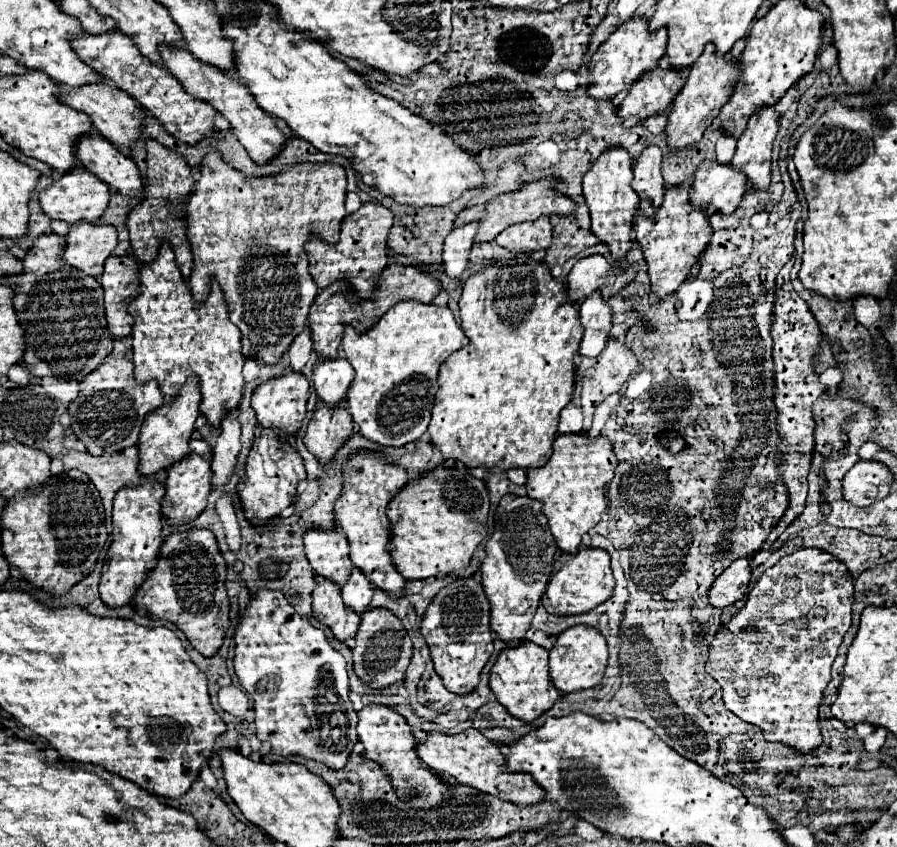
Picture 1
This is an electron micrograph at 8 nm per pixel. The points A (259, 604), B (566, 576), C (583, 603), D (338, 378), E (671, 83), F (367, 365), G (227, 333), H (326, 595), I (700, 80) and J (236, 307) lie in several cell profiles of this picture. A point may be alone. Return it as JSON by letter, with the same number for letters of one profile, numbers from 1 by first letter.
{"A":1,"B":2,"C":2,"D":3,"E":4,"F":5,"G":6,"H":7,"I":8,"J":9}

